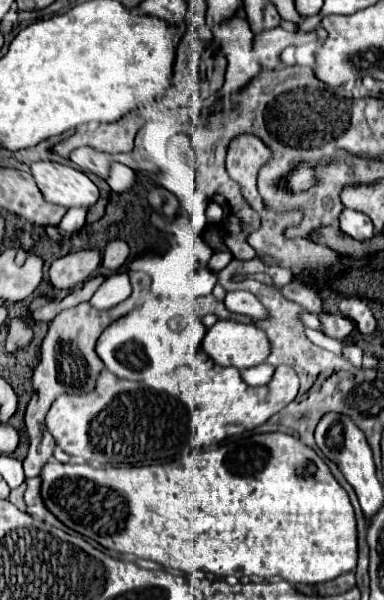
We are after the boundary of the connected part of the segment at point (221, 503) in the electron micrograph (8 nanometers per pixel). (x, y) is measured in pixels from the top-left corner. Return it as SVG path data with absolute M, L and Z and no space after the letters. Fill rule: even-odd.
M267 432L267 434L245 434L245 436L235 436L229 440L223 440L211 450L205 450L201 454L189 454L181 458L179 462L169 462L169 464L157 464L157 466L131 466L131 468L91 468L89 464L75 466L75 464L45 464L43 472L43 500L45 506L69 528L75 532L97 540L101 546L109 550L117 550L121 554L135 554L137 558L149 558L159 562L165 568L171 570L181 570L183 574L193 574L195 570L203 572L213 572L217 576L259 576L259 578L271 578L271 576L281 576L283 580L291 584L319 584L333 580L345 572L355 570L357 566L357 522L355 522L355 512L349 502L349 496L345 488L335 480L331 474L329 466L319 458L319 454L303 444L299 438L283 432Z

